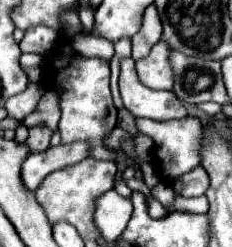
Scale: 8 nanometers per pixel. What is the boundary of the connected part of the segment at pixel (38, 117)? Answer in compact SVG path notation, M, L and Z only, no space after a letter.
M47 91L47 93L41 97L37 109L35 109L33 113L29 113L23 123L25 123L27 127L35 127L35 125L39 125L39 123L45 123L45 125L51 127L51 129L57 129L59 115L61 115L61 111L59 111L59 103L57 103L57 95L55 95L55 91Z

